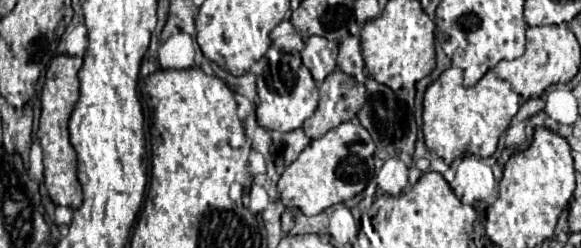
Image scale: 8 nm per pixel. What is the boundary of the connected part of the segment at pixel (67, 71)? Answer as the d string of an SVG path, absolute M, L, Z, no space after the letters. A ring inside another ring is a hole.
M58 55L52 59L48 71L46 71L46 81L42 87L42 117L40 117L40 129L38 129L38 139L44 151L44 185L48 189L50 199L56 205L64 205L70 209L78 209L82 203L82 187L76 179L76 151L70 145L68 139L68 119L70 113L78 101L78 71L82 67L80 57L72 55Z

